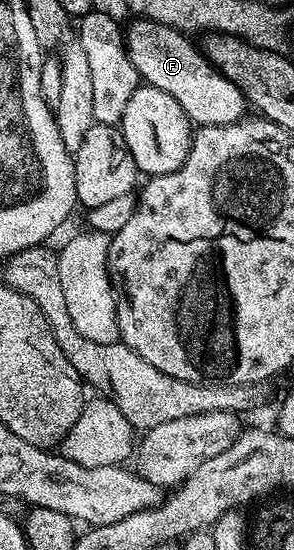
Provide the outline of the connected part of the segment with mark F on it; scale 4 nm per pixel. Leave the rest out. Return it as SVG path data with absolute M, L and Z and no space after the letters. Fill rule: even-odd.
M138 17L124 31L125 47L131 64L135 64L137 77L146 86L167 92L179 108L198 127L218 126L240 122L246 117L247 103L241 89L213 68L200 49L193 47L190 35L173 26Z

